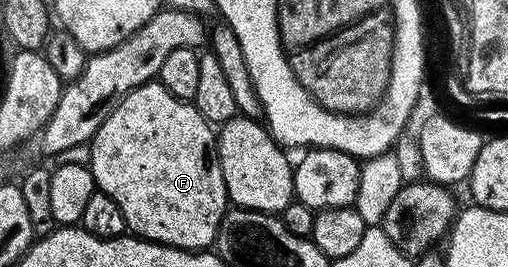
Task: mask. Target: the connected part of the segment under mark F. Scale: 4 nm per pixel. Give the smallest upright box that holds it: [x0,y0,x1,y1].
[90,80,230,251]

